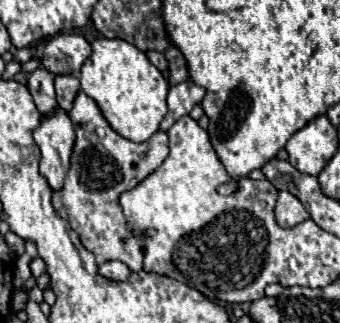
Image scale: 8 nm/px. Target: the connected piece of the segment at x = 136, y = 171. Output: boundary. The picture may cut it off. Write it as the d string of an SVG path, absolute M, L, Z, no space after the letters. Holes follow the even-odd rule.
M82 90L78 92L68 116L76 130L76 146L72 152L72 166L66 174L64 188L54 192L52 204L58 216L68 220L68 224L78 232L84 248L88 248L96 256L98 266L108 260L120 260L132 272L138 272L142 270L144 244L126 228L118 198L122 192L140 184L166 160L168 136L166 132L156 132L142 144L126 140L110 128L94 100ZM96 128L104 128L104 136L100 136Z

